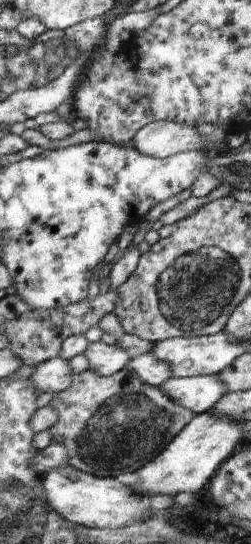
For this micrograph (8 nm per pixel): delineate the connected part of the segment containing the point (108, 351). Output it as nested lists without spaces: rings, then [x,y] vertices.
[[[102,341],[89,343],[83,355],[89,362],[89,370],[104,377],[119,372],[131,360],[129,354],[125,354],[121,346],[108,345]]]

